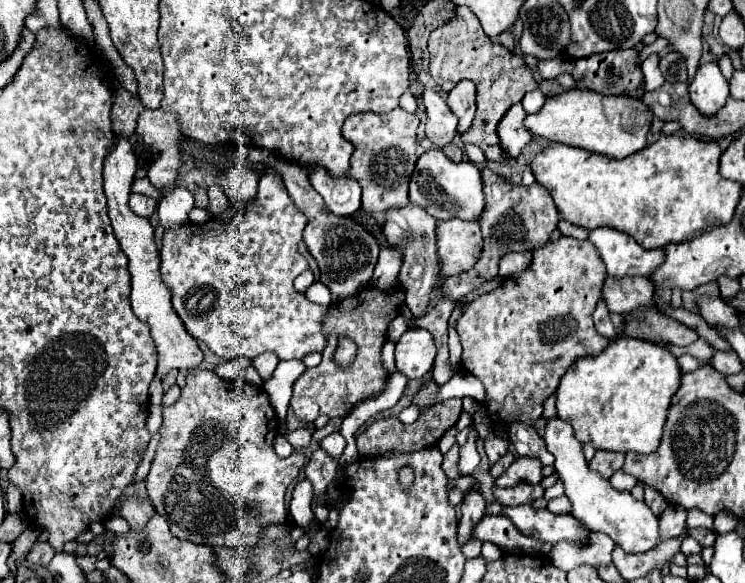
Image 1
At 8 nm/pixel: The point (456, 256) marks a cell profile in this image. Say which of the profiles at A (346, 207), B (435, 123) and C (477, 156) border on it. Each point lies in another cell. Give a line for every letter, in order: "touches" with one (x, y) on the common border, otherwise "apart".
A: apart
B: apart
C: apart

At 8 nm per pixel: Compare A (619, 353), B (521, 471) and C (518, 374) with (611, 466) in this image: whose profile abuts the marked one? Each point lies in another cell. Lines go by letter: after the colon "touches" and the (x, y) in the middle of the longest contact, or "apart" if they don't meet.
A: touches (611, 450)
B: apart
C: apart

